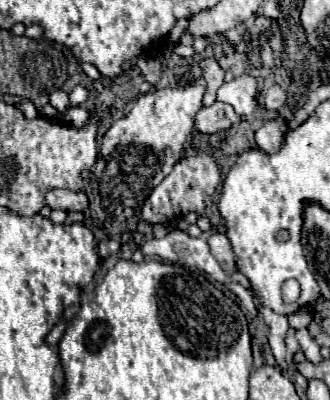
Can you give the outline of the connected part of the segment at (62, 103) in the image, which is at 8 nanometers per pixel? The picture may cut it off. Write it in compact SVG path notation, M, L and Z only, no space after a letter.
M54 90L50 94L50 104L60 112L60 114L66 114L68 112L68 94L64 90Z

